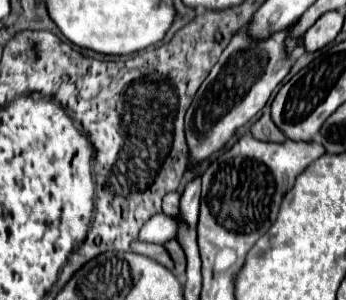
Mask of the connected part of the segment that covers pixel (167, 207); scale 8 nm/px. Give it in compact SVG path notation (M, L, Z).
M171 192L163 198L163 212L167 216L173 216L173 218L179 218L179 194L177 192Z

